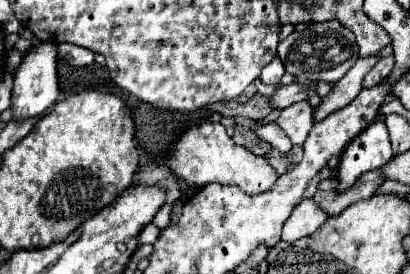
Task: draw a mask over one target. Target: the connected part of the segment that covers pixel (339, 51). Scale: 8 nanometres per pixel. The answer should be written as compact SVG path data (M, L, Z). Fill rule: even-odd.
M329 20L329 22L311 24L309 28L301 30L301 32L293 32L291 36L287 36L283 42L279 42L277 56L281 58L285 70L297 78L307 78L313 82L325 80L325 82L335 84L355 64L359 52L357 52L353 32L347 30L337 20Z

